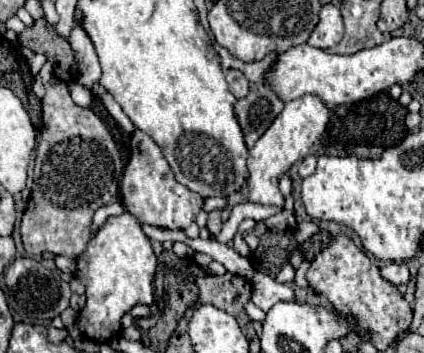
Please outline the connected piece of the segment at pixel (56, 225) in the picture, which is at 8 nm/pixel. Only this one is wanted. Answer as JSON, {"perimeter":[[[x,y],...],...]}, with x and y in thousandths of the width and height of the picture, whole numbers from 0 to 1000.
{"perimeter":[[[123,221],[108,238],[108,272],[99,278],[99,363],[94,368],[99,368],[99,397],[85,425],[80,533],[75,533],[66,584],[52,606],[52,629],[47,629],[52,686],[66,720],[123,714],[132,725],[184,731],[203,708],[203,691],[217,669],[212,635],[217,635],[222,601],[236,584],[259,578],[259,567],[278,550],[278,527],[283,527],[288,482],[292,482],[288,448],[250,351],[212,306],[179,300],[175,283],[165,278],[160,244],[137,221]]]}

